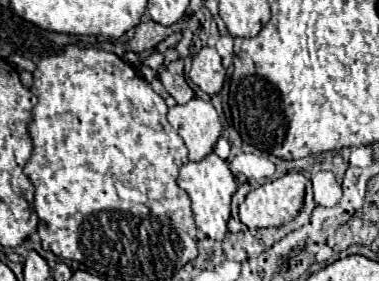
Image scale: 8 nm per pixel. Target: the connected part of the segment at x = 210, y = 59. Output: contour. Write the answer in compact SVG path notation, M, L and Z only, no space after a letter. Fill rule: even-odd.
M203 47L193 57L193 67L189 71L189 79L207 95L215 95L221 91L225 83L225 69L221 65L221 57L215 47Z

